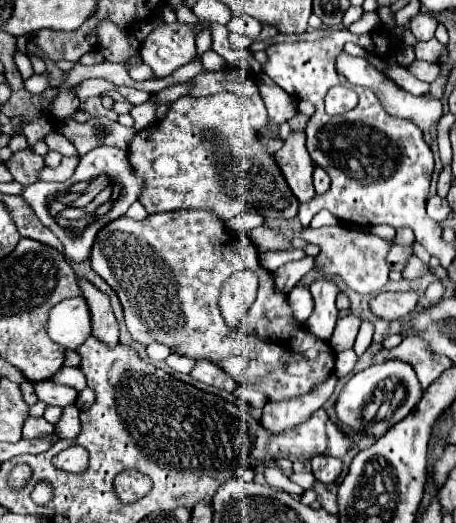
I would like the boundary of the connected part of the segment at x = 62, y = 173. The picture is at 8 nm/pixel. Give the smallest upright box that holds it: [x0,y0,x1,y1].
[41,155,79,181]

